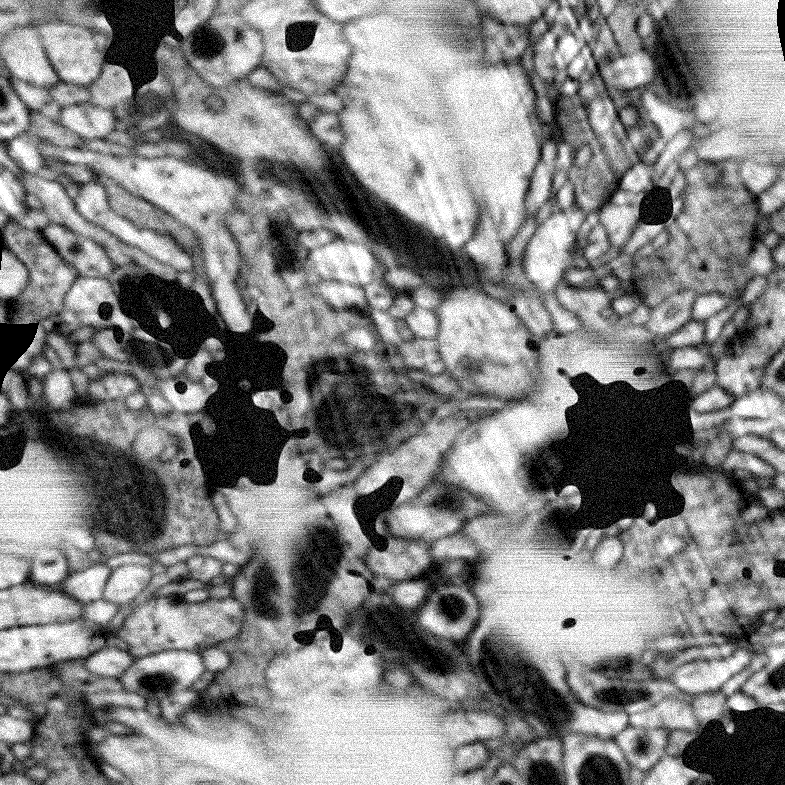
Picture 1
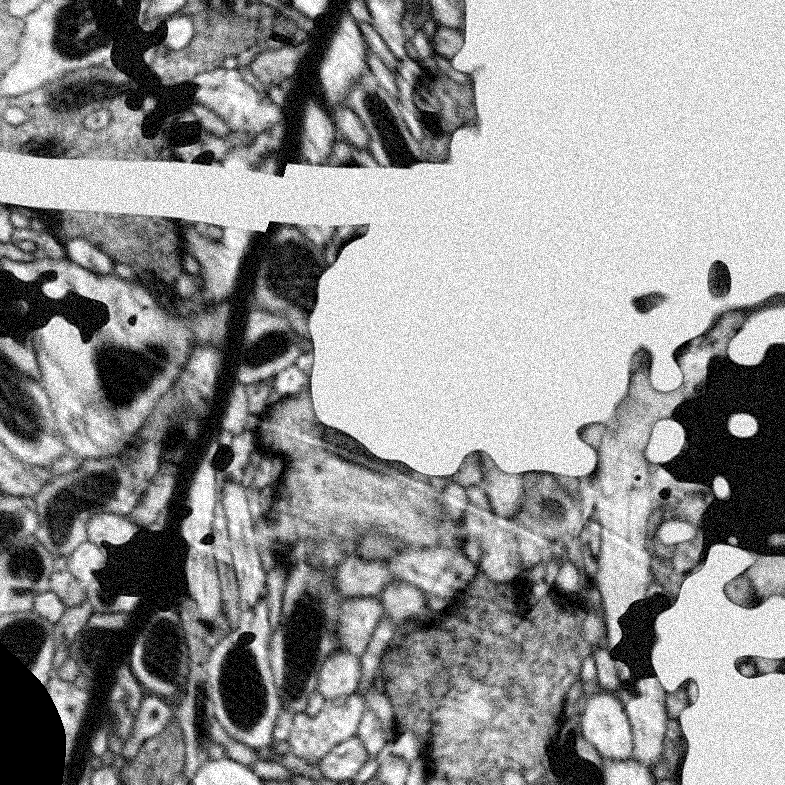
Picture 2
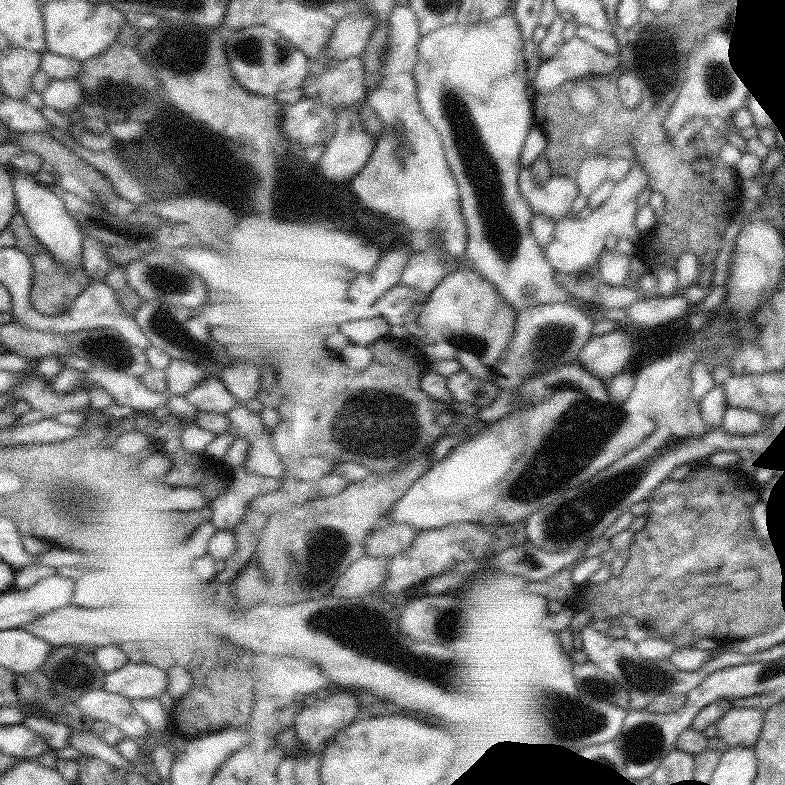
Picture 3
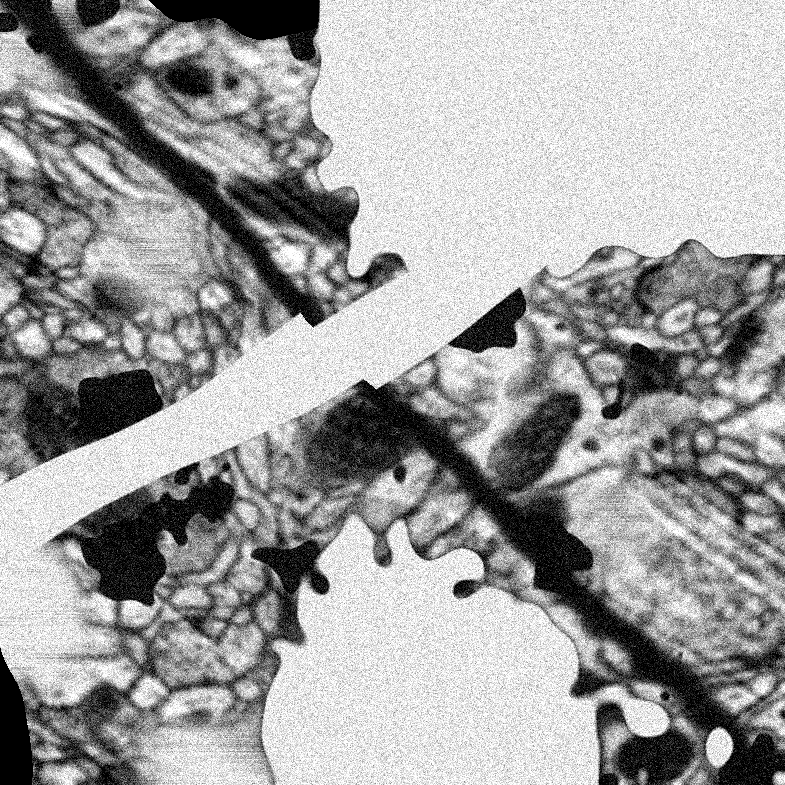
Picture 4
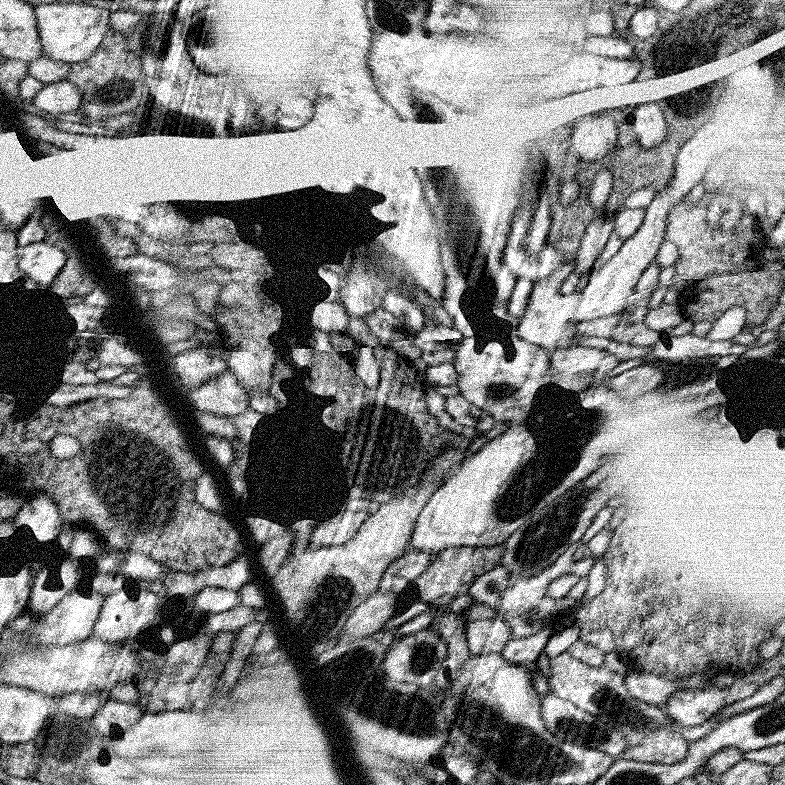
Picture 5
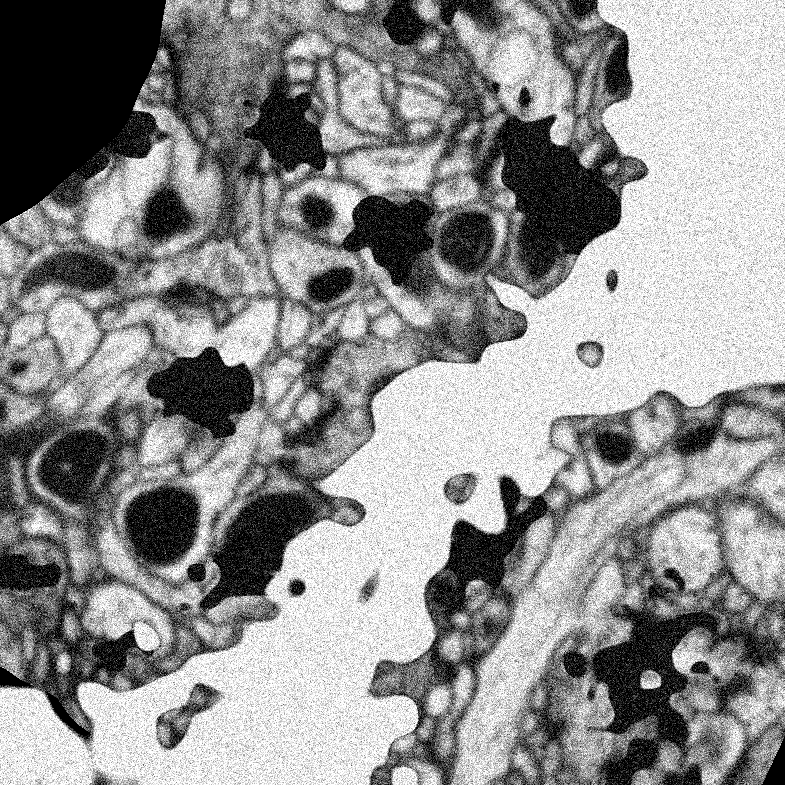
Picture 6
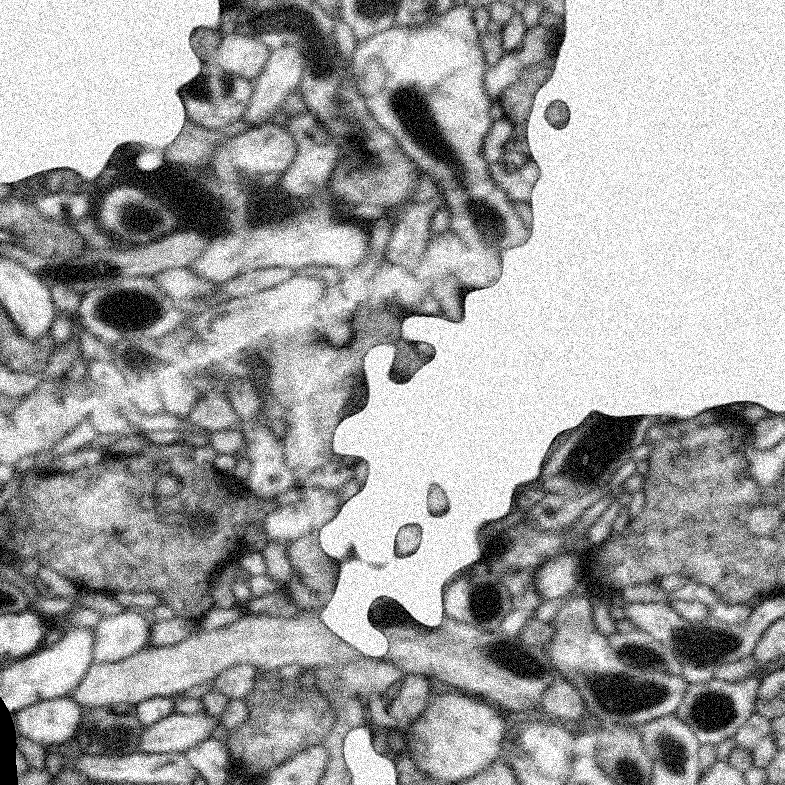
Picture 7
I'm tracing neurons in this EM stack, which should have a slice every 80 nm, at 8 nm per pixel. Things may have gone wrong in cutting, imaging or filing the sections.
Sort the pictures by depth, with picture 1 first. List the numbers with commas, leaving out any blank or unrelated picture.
1, 4, 5, 3, 7, 2, 6

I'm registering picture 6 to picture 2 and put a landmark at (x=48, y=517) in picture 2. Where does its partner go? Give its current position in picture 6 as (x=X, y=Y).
(x=30, y=272)

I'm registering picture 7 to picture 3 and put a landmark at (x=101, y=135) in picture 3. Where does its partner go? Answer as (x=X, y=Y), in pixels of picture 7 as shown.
(x=80, y=195)

